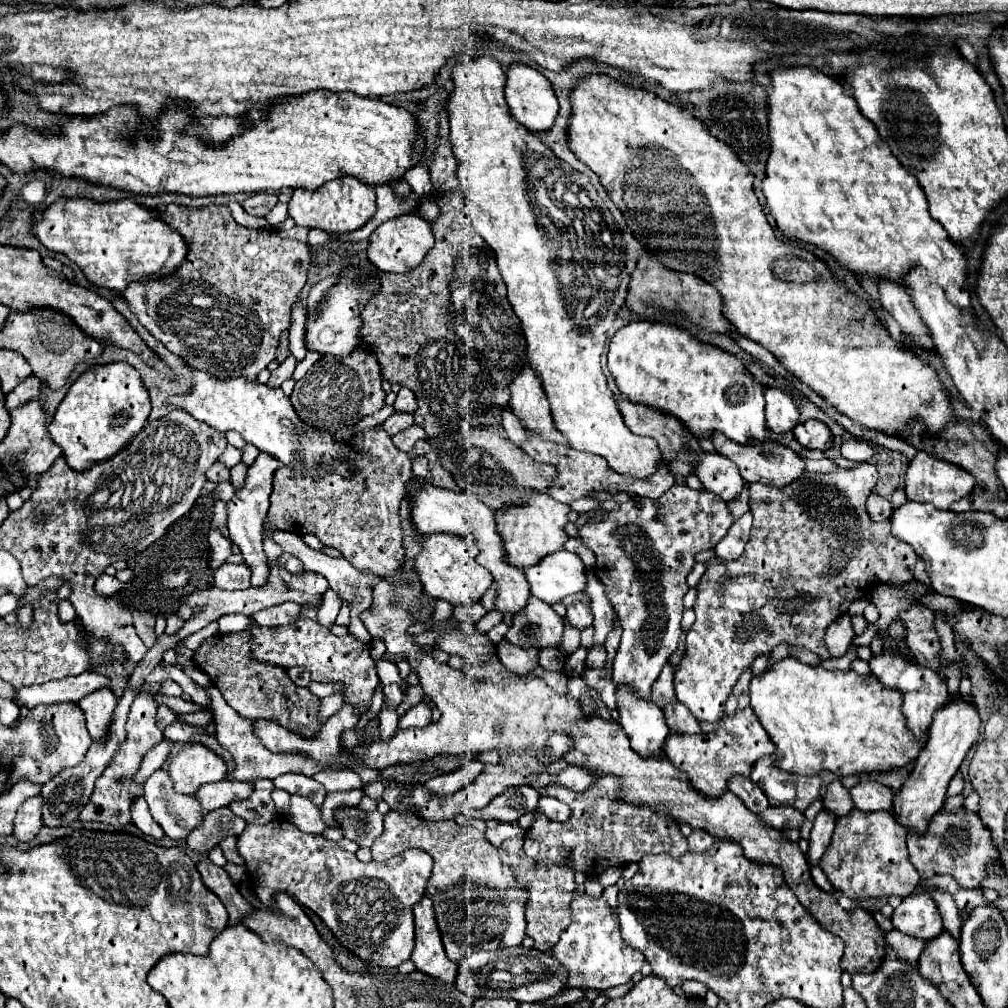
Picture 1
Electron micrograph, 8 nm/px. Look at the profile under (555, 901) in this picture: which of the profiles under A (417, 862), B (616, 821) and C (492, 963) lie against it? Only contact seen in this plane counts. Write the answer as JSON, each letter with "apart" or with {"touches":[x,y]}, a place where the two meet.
{"A":"apart","B":{"touches":[541,865]},"C":{"touches":[542,950]}}

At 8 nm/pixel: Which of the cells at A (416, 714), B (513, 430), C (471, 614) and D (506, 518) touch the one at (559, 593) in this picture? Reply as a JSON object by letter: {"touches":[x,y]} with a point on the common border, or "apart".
{"A":"apart","B":"apart","C":"apart","D":{"touches":[543,558]}}

